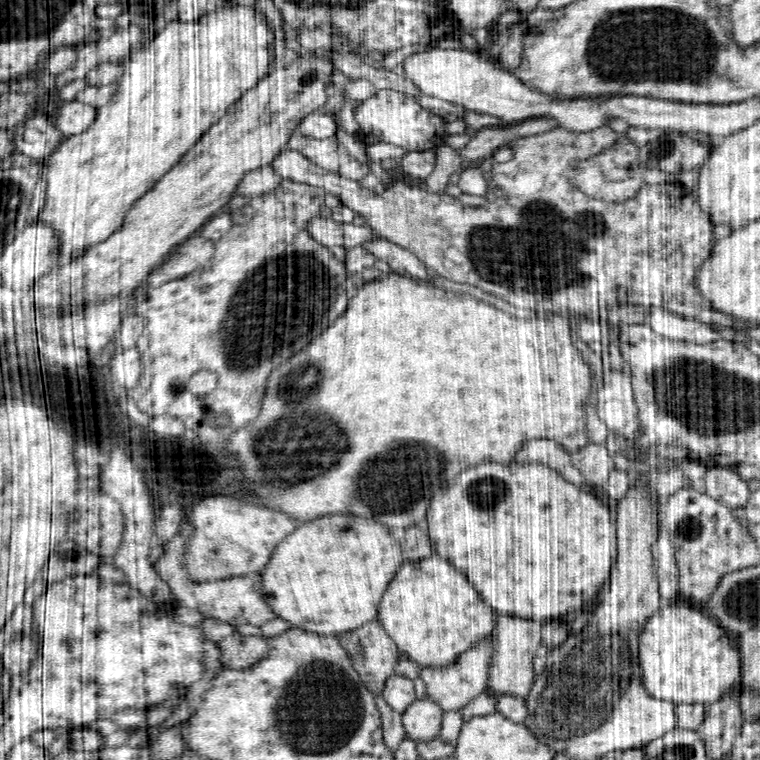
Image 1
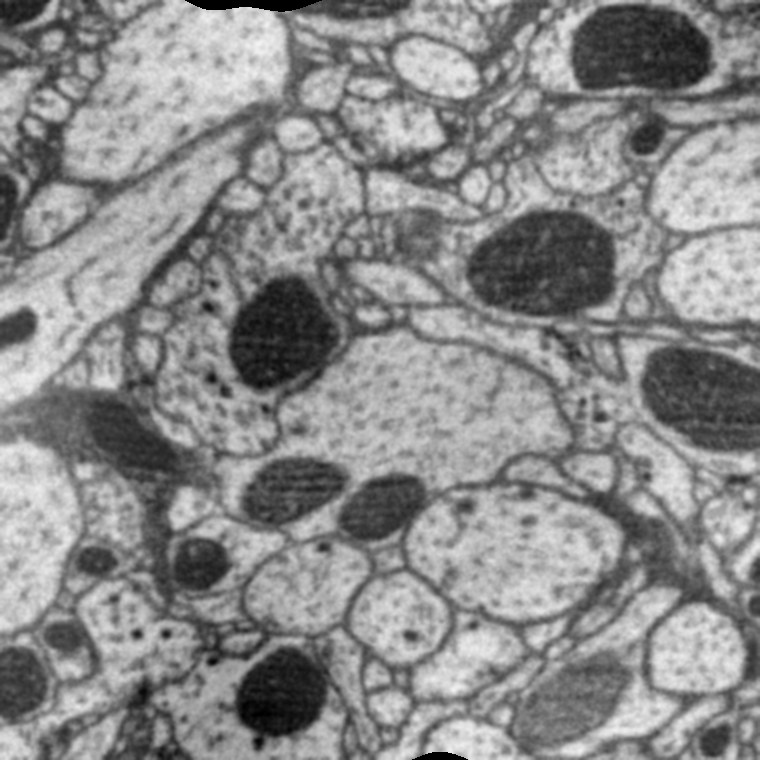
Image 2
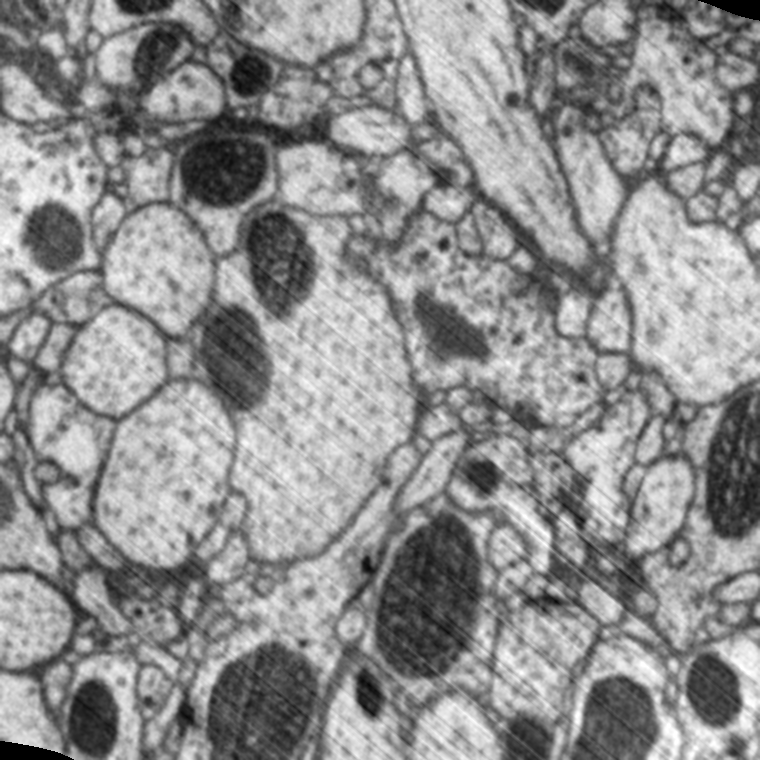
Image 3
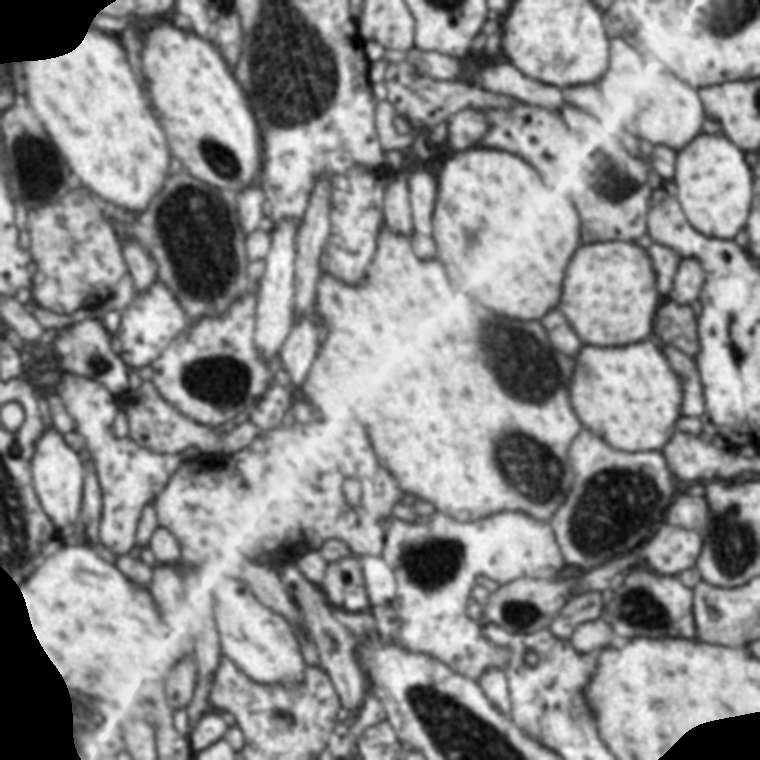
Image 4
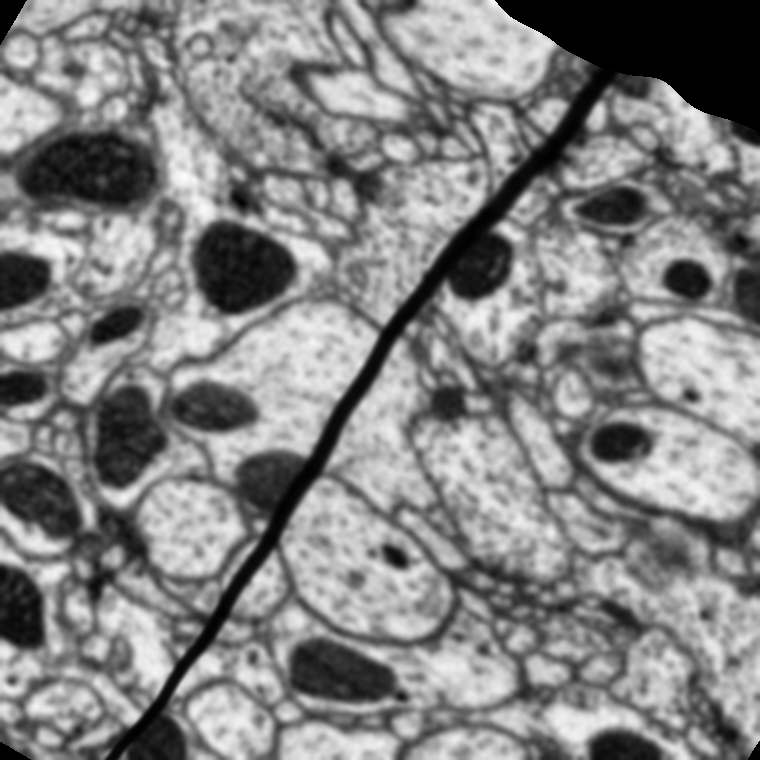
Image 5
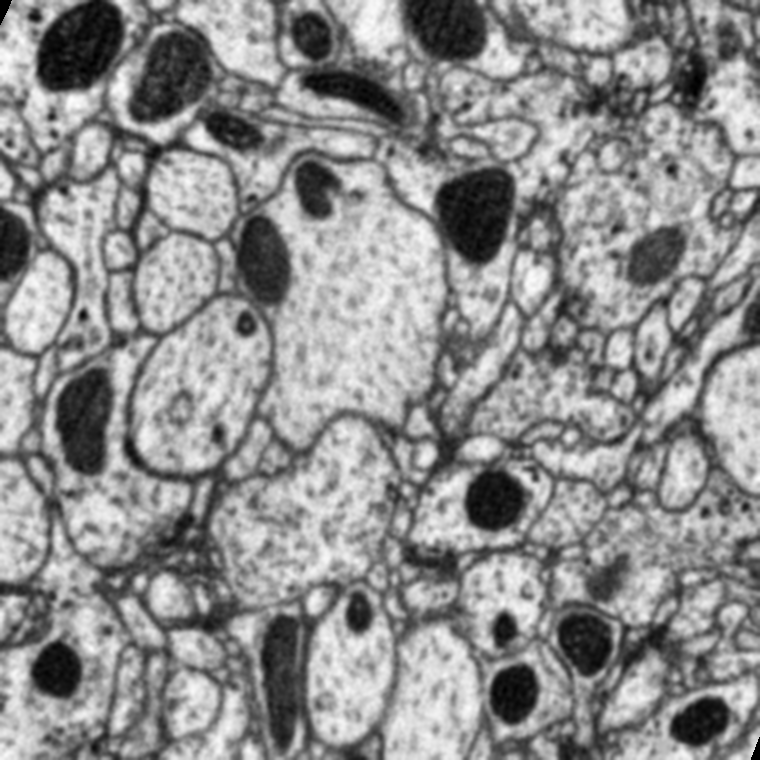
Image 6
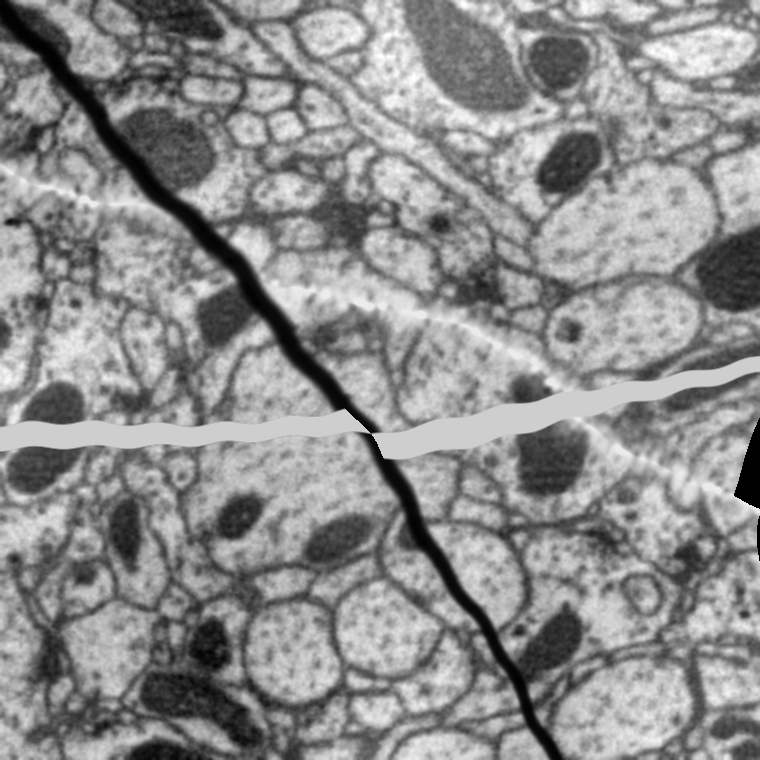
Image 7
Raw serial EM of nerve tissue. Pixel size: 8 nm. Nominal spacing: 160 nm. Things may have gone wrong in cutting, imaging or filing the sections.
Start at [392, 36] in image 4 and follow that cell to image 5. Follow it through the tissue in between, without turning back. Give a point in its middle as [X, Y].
[655, 677]

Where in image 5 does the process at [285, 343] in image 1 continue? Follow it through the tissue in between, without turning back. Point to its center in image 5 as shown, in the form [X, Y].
[407, 250]

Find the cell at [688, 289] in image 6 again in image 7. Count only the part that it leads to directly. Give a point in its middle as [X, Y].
[197, 90]

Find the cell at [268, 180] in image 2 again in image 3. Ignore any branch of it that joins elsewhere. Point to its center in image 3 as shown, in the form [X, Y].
[607, 328]

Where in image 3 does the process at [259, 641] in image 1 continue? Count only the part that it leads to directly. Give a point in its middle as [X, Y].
[108, 213]

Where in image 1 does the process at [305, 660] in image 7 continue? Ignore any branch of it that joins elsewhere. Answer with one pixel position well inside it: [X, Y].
[330, 579]

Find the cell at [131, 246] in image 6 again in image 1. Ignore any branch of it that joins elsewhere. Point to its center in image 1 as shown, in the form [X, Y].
[423, 721]

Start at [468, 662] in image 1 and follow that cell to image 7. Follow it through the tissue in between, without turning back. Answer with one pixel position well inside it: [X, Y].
[577, 611]

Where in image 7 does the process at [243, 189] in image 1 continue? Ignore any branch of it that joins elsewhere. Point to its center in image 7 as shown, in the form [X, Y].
[248, 131]

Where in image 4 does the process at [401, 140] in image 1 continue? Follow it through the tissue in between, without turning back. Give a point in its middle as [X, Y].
[130, 477]

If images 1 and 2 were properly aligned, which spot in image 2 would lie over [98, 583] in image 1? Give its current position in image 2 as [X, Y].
[117, 583]

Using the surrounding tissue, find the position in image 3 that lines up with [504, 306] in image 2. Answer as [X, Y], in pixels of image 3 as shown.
[403, 536]

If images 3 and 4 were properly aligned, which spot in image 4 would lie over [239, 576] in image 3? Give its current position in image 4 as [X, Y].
[379, 179]

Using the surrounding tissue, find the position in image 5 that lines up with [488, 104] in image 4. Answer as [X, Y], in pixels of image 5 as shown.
[493, 677]

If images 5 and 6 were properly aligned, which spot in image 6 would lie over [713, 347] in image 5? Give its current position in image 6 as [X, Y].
[457, 721]

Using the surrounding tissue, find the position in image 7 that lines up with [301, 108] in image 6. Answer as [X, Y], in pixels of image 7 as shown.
[157, 560]

